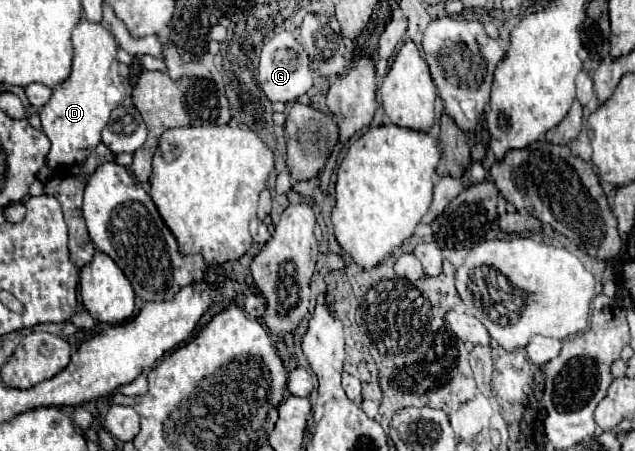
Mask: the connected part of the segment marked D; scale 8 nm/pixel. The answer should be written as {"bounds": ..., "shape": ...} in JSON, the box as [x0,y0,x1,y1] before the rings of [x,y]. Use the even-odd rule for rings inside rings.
{"bounds":[40,17,126,169],"shape":[[[82,17],[72,33],[72,45],[72,73],[66,81],[54,87],[50,101],[40,111],[42,131],[52,143],[48,153],[48,163],[52,169],[86,161],[86,157],[100,143],[100,133],[106,127],[112,109],[122,105],[126,97],[126,89],[118,73],[118,41],[104,21],[92,23]]]}

